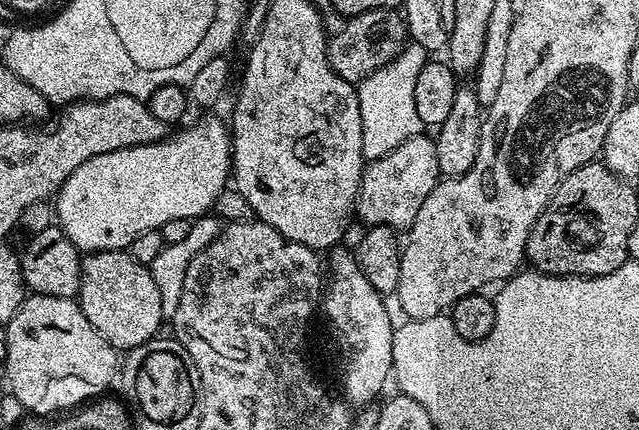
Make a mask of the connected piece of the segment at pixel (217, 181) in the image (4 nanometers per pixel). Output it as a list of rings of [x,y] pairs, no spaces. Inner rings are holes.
[[[203,119],[192,127],[184,126],[173,137],[161,143],[137,145],[129,149],[117,149],[113,153],[101,153],[101,157],[89,157],[85,165],[77,165],[73,173],[61,185],[53,199],[53,215],[57,225],[73,241],[80,253],[93,251],[121,251],[130,248],[133,237],[146,231],[166,228],[166,223],[178,219],[194,221],[208,214],[219,199],[223,186],[228,186],[231,170],[231,137],[226,122],[219,119]]]

